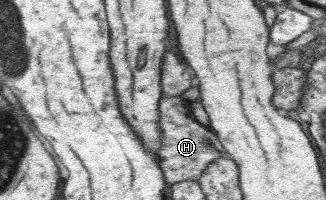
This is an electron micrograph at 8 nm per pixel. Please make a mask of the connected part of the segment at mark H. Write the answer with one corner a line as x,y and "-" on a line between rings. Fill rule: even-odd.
161,96
160,100
158,100
158,113
158,130
161,131
161,142
159,149
156,151
156,156
166,183
197,181
201,176
202,170
205,170
212,161
216,161
222,157
228,158
225,149
221,146
218,139
216,139
216,134
195,121
188,103
182,102
180,96

